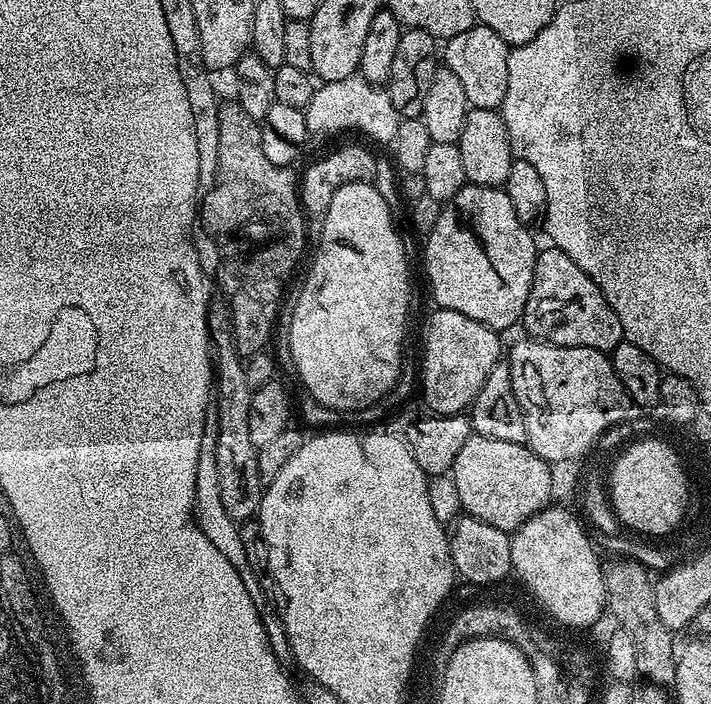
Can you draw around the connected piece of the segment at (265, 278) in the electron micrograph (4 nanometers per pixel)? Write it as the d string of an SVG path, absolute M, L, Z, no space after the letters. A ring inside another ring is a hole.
M226 102L220 104L220 133L218 134L218 166L216 167L216 184L208 192L203 193L202 199L198 204L198 220L206 231L212 235L212 240L216 243L216 248L220 251L220 256L240 275L240 280L247 292L256 299L260 305L271 306L280 300L280 295L284 292L284 283L292 276L292 271L296 268L296 263L300 260L300 255L304 252L304 224L306 225L306 217L303 207L300 203L300 193L298 191L297 173L292 173L291 167L279 168L274 166L274 162L268 161L266 158L266 150L262 142L262 128L257 121L252 120L247 114L241 110L240 105L235 102Z

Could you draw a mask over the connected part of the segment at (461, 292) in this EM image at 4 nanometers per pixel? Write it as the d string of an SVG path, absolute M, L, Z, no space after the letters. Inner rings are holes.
M465 183L464 188L441 207L434 230L426 233L424 268L428 271L428 284L432 287L433 305L458 310L458 314L466 314L466 318L474 318L493 330L519 325L530 294L538 251L538 245L528 232L531 232L529 225L523 224L518 214L514 214L514 206L503 187Z

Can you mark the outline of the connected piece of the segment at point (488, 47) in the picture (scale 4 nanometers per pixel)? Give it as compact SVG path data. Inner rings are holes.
M477 22L470 30L462 30L462 34L454 34L447 40L442 48L442 64L462 82L462 91L471 107L499 109L506 98L506 82L510 78L509 51L509 44L498 38L494 30Z

